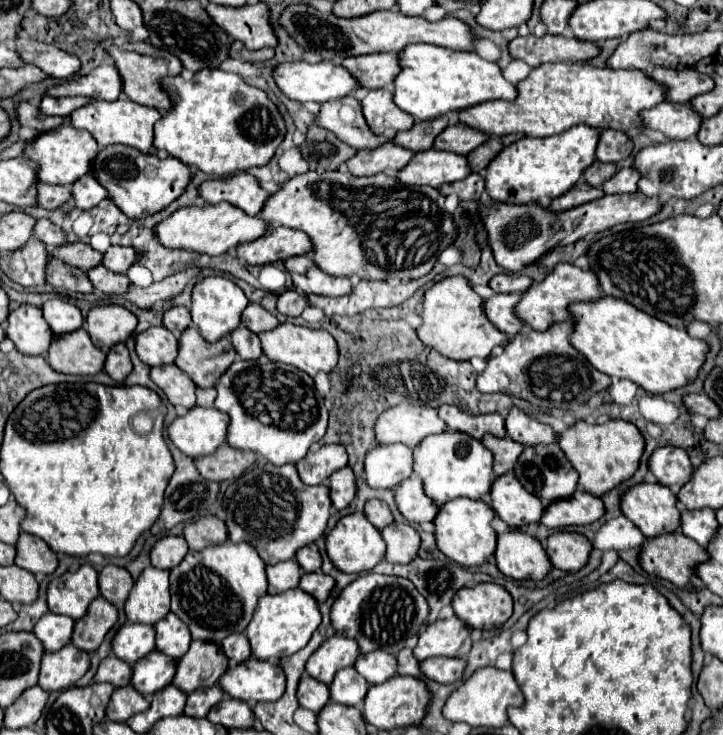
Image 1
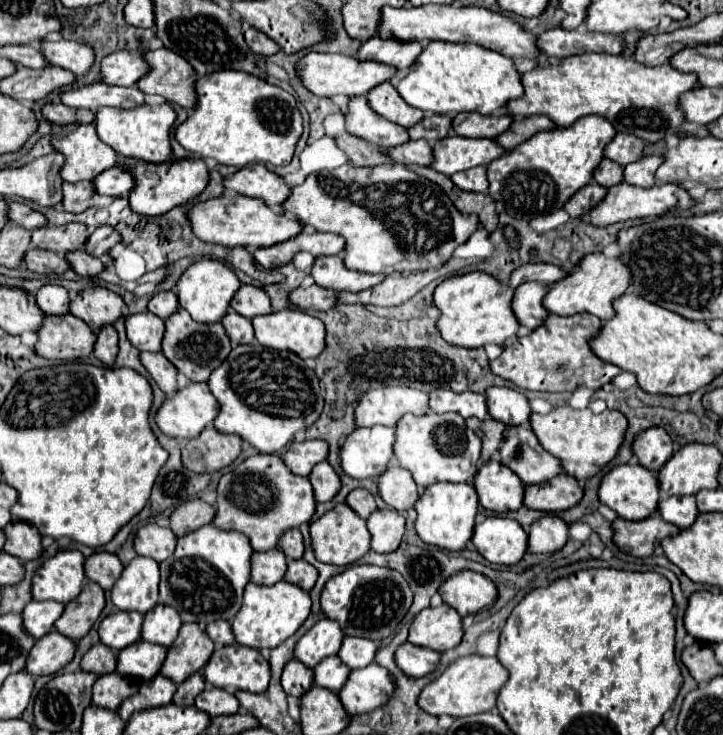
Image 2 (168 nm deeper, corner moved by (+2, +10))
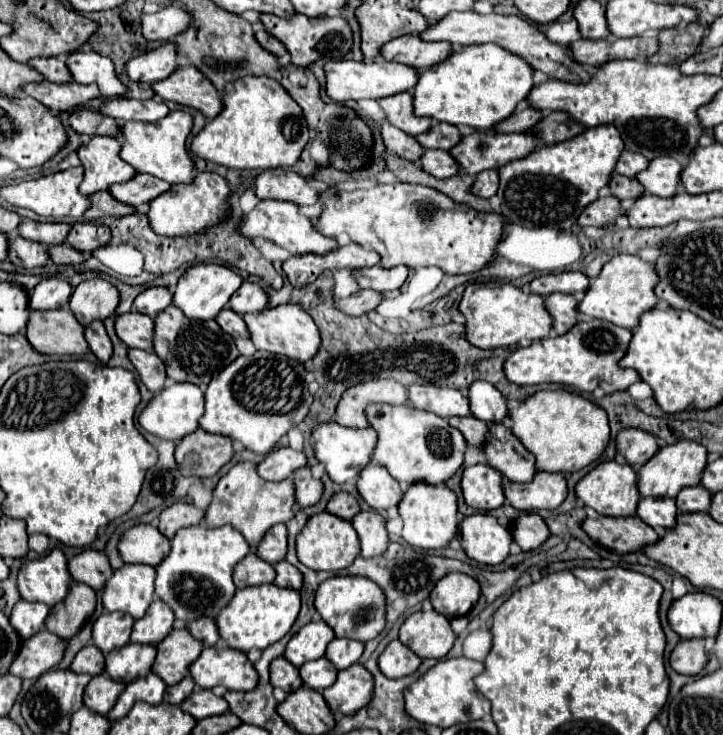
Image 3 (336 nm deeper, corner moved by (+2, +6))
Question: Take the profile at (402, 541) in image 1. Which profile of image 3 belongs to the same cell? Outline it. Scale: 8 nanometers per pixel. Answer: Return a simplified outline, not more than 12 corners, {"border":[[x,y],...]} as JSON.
{"border":[[374,510],[358,512],[352,526],[360,556],[386,550],[390,538],[384,518]]}

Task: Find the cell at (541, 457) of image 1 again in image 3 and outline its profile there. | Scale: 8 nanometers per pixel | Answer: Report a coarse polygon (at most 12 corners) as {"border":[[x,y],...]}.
{"border":[[502,422],[488,424],[488,464],[530,482],[534,456]]}

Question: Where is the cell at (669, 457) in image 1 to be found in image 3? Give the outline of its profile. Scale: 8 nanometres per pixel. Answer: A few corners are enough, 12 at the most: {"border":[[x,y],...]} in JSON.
{"border":[[622,428],[616,454],[632,468],[658,452],[654,436]]}

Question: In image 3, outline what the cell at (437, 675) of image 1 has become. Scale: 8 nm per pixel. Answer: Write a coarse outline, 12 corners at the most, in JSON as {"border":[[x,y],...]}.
{"border":[[400,640],[378,658],[388,678],[402,678],[420,666],[420,658]]}

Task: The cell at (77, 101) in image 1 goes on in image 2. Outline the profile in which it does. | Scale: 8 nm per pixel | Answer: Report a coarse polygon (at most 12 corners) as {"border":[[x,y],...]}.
{"border":[[90,84],[60,92],[72,108],[134,108],[144,94],[134,86]]}

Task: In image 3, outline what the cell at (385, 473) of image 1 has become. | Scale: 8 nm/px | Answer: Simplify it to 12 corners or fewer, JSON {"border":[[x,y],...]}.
{"border":[[336,422],[314,426],[314,456],[332,482],[354,482],[378,436]]}

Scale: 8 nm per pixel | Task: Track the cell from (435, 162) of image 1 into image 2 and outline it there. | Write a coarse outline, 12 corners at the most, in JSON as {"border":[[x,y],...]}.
{"border":[[448,136],[432,146],[432,170],[452,176],[500,154],[494,140]]}

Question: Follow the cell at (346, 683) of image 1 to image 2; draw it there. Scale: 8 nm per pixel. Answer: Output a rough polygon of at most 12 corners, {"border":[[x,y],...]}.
{"border":[[338,656],[314,668],[316,686],[340,690],[350,668]]}

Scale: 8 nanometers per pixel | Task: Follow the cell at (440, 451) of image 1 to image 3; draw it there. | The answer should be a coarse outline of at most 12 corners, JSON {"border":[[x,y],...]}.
{"border":[[372,404],[372,460],[402,486],[444,484],[464,436],[426,410]]}

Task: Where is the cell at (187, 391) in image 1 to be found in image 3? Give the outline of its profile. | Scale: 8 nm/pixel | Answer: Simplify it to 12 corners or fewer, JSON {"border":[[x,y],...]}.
{"border":[[128,350],[140,380],[150,392],[166,384],[166,370],[154,352]]}

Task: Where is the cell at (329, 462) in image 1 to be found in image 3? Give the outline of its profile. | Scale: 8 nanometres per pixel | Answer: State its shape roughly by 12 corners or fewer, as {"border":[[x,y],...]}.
{"border":[[274,448],[256,470],[264,480],[284,480],[306,456]]}

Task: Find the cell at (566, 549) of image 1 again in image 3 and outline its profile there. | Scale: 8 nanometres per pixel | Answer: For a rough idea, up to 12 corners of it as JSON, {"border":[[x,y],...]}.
{"border":[[520,514],[512,538],[524,552],[546,542],[550,530],[538,514]]}

